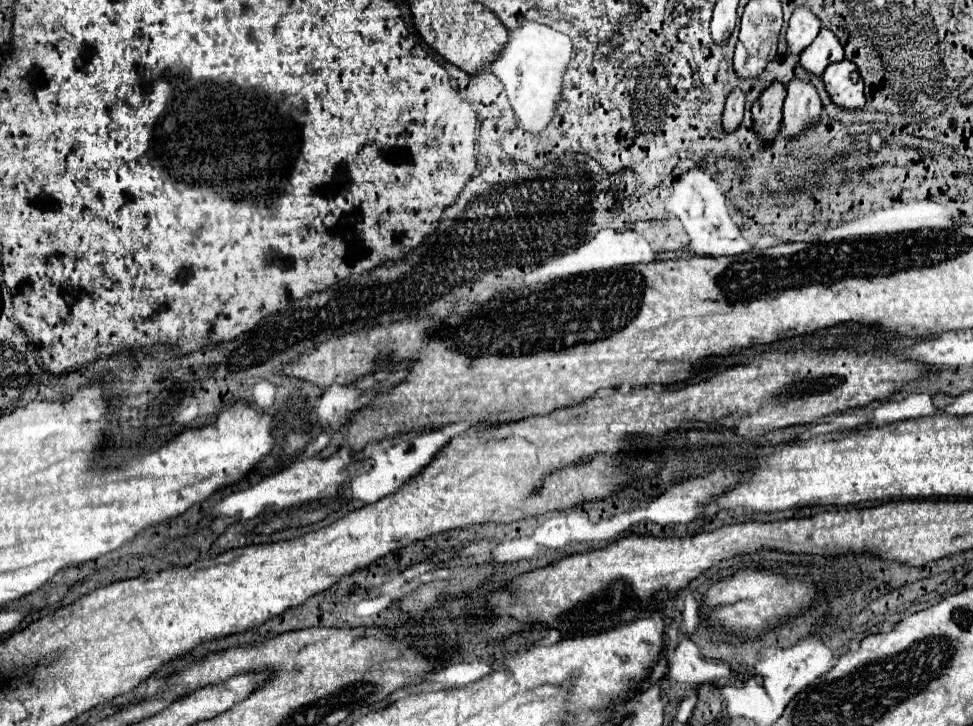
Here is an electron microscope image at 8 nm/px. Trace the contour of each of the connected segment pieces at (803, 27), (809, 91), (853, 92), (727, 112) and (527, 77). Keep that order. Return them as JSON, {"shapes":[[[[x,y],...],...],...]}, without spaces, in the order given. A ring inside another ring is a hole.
{"shapes":[[[[808,5],[796,7],[786,31],[786,41],[792,53],[798,55],[804,47],[808,47],[816,39],[820,27],[822,27],[822,21],[812,13]]],[[[792,79],[788,83],[788,97],[784,101],[784,121],[782,135],[796,137],[804,127],[818,121],[822,113],[822,101],[816,87],[802,79]]],[[[848,59],[832,63],[824,75],[824,85],[830,91],[830,97],[836,105],[844,109],[862,109],[864,107],[864,83],[862,77]]],[[[732,89],[732,93],[726,99],[726,107],[724,107],[724,117],[722,117],[724,129],[734,131],[742,121],[742,113],[744,113],[744,91]]],[[[526,21],[522,23],[522,27],[508,29],[508,41],[504,49],[496,55],[496,59],[488,65],[488,69],[506,87],[512,109],[526,131],[538,135],[552,119],[554,105],[562,93],[560,81],[566,63],[570,61],[570,53],[572,53],[570,37],[554,31],[548,25]]]]}

